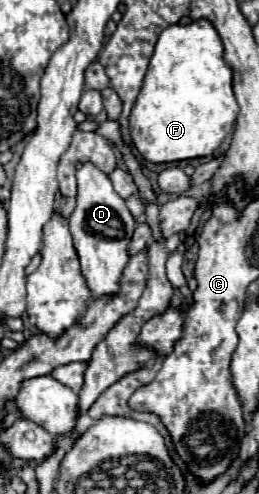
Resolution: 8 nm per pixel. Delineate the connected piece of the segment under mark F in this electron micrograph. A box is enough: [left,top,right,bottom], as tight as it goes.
[128,20,238,164]

